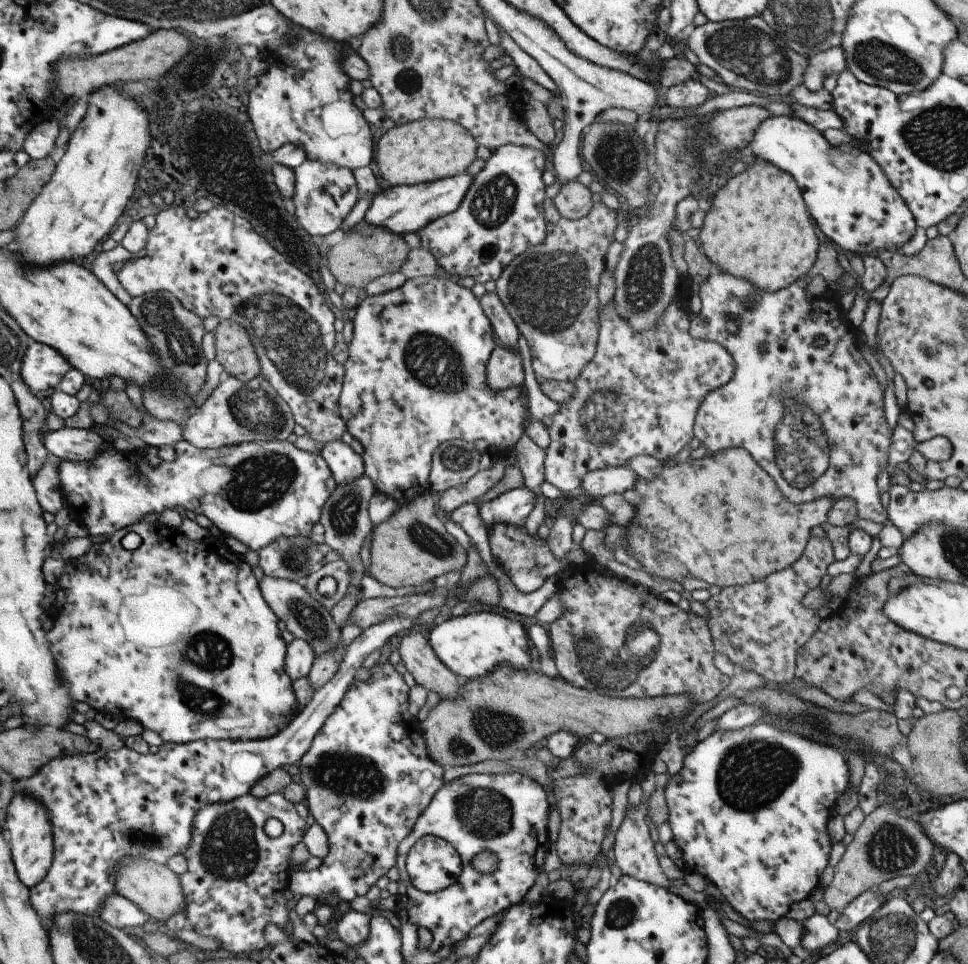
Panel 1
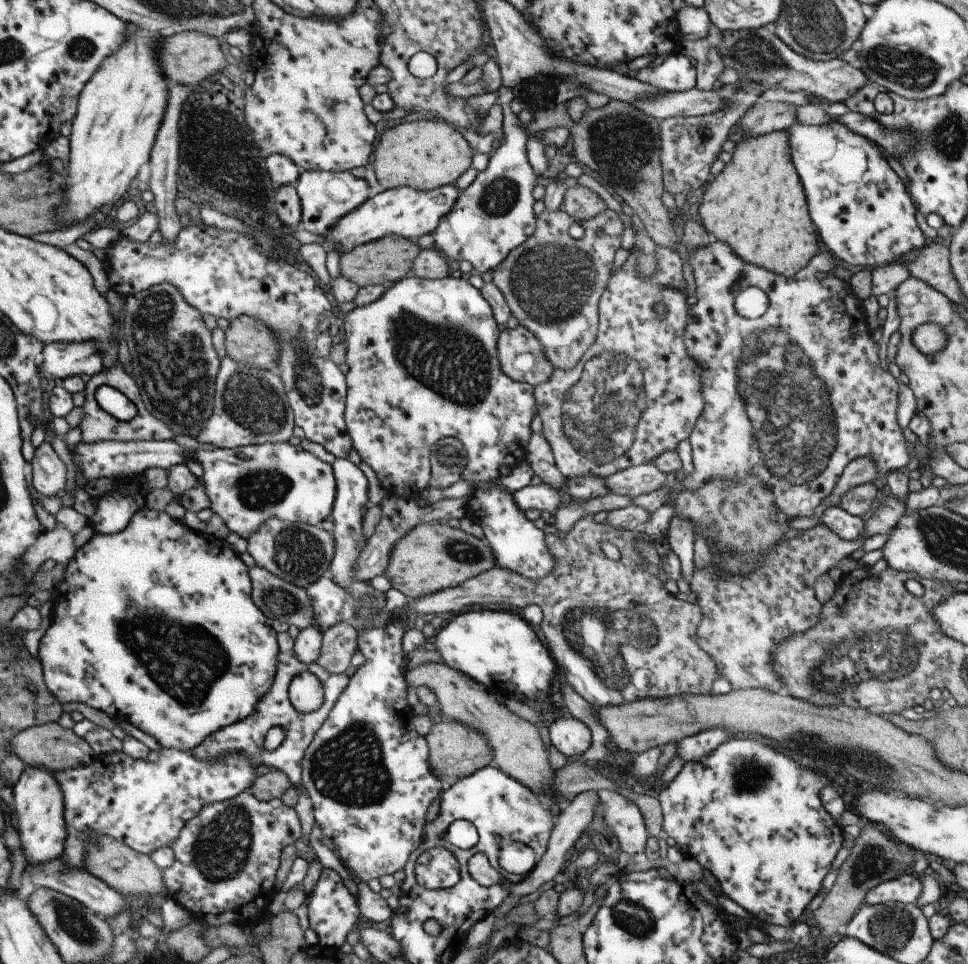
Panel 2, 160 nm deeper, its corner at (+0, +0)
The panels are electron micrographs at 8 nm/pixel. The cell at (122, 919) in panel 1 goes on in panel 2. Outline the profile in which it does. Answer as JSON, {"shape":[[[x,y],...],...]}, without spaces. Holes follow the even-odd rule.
{"shape":[[[61,857],[47,861],[45,865],[36,865],[31,863],[26,868],[26,874],[35,886],[50,888],[76,900],[82,904],[87,910],[95,913],[97,916],[106,919],[109,916],[115,916],[124,906],[123,900],[119,897],[118,892],[109,888],[103,881],[89,874],[85,869],[70,867],[64,863]]]}

